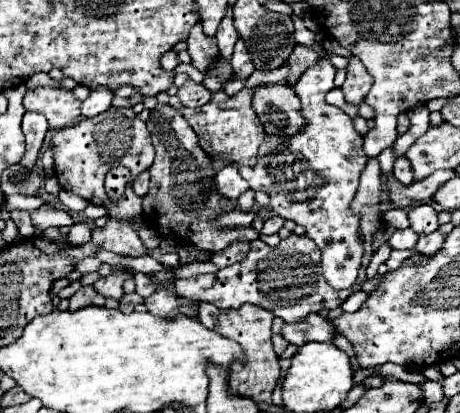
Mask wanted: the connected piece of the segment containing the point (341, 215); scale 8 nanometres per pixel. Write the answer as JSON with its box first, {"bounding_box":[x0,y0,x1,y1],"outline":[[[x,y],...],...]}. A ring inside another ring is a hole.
{"bounding_box":[239,16,367,290],"outline":[[[293,16],[293,22],[295,42],[305,44],[319,54],[319,60],[307,68],[293,86],[301,100],[305,126],[295,136],[281,138],[281,148],[269,154],[259,154],[255,166],[239,166],[239,174],[243,174],[253,190],[269,194],[269,206],[277,216],[291,218],[305,226],[307,236],[313,238],[321,250],[321,270],[327,284],[335,290],[343,290],[355,284],[363,260],[359,218],[349,212],[349,204],[355,196],[367,156],[363,152],[363,138],[353,128],[351,118],[341,108],[325,104],[325,94],[335,88],[333,78],[337,68],[329,62],[325,48],[315,40],[315,34],[299,24],[301,18]],[[289,142],[297,142],[297,150],[291,148]]]}

